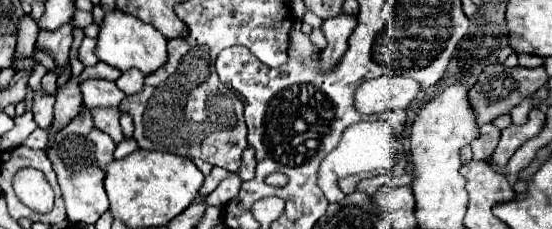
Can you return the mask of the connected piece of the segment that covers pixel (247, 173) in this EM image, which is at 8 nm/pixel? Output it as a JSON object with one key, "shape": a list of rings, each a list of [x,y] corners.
{"shape":[[[247,147],[247,151],[243,153],[243,165],[237,173],[241,181],[249,181],[255,177],[255,149],[253,147]]]}

